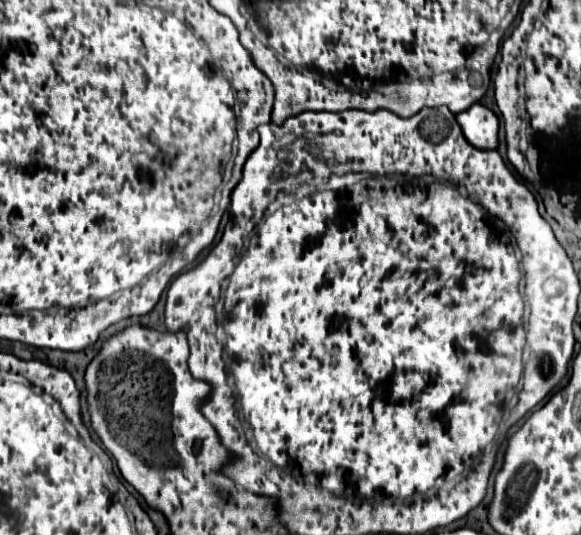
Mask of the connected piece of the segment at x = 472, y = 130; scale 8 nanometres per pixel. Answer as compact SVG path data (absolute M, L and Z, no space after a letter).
M474 103L470 109L456 115L464 137L478 149L496 149L498 117L484 105Z

